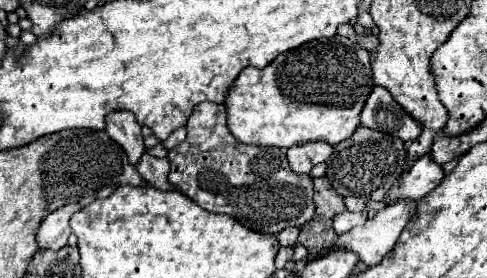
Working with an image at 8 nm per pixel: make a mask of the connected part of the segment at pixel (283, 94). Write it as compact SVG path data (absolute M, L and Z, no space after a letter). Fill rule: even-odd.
M338 34L332 38L318 38L280 54L264 70L252 66L244 68L226 98L228 128L232 136L236 136L236 140L244 144L290 148L296 144L322 140L336 146L342 140L350 138L354 130L360 126L362 106L366 102L366 96L374 90L374 86L376 84L372 78L368 50Z

